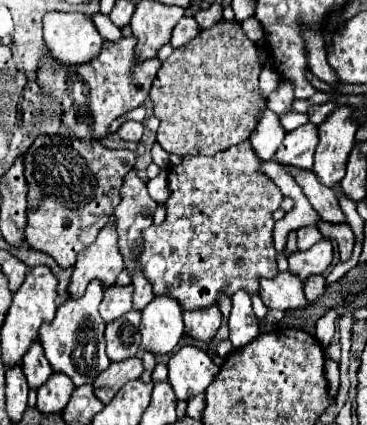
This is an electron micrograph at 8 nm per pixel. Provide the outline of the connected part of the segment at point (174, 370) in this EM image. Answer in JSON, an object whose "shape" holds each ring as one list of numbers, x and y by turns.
{"shape":[[184,345,174,353,168,361,168,381,178,399,192,399,208,389,208,385,216,379,220,367,204,353,200,347]]}

